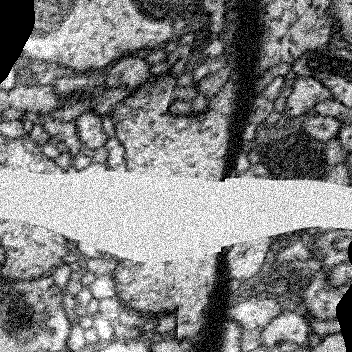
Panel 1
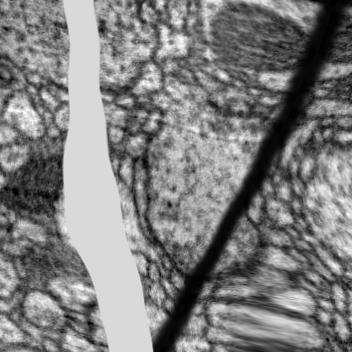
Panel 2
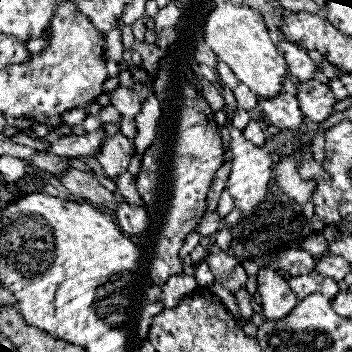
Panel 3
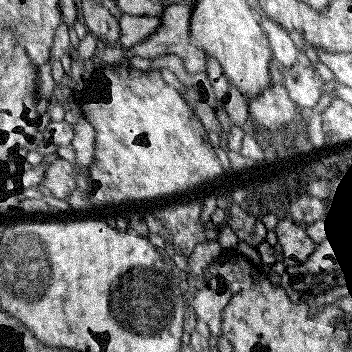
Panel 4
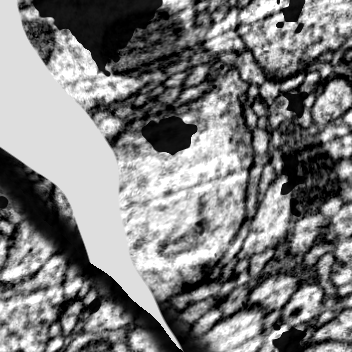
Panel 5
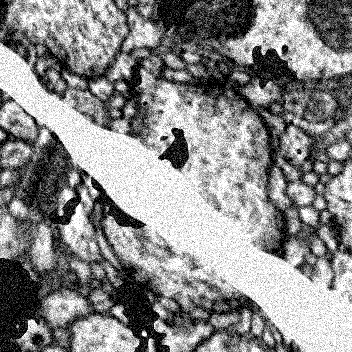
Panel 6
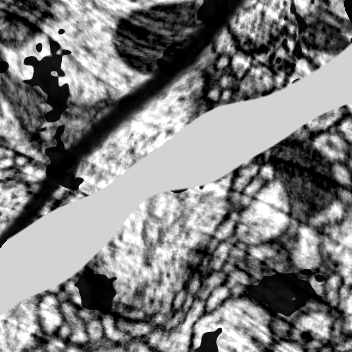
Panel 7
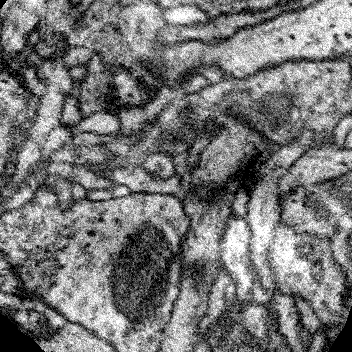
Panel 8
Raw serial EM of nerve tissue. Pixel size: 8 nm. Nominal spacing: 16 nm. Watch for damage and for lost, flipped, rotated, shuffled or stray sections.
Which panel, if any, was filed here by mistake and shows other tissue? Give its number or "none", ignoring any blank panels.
8

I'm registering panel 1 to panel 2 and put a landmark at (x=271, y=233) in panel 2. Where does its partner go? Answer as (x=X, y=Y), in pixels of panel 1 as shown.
(x=103, y=265)

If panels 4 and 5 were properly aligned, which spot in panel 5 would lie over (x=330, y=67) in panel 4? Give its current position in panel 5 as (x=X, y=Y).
(x=329, y=324)

